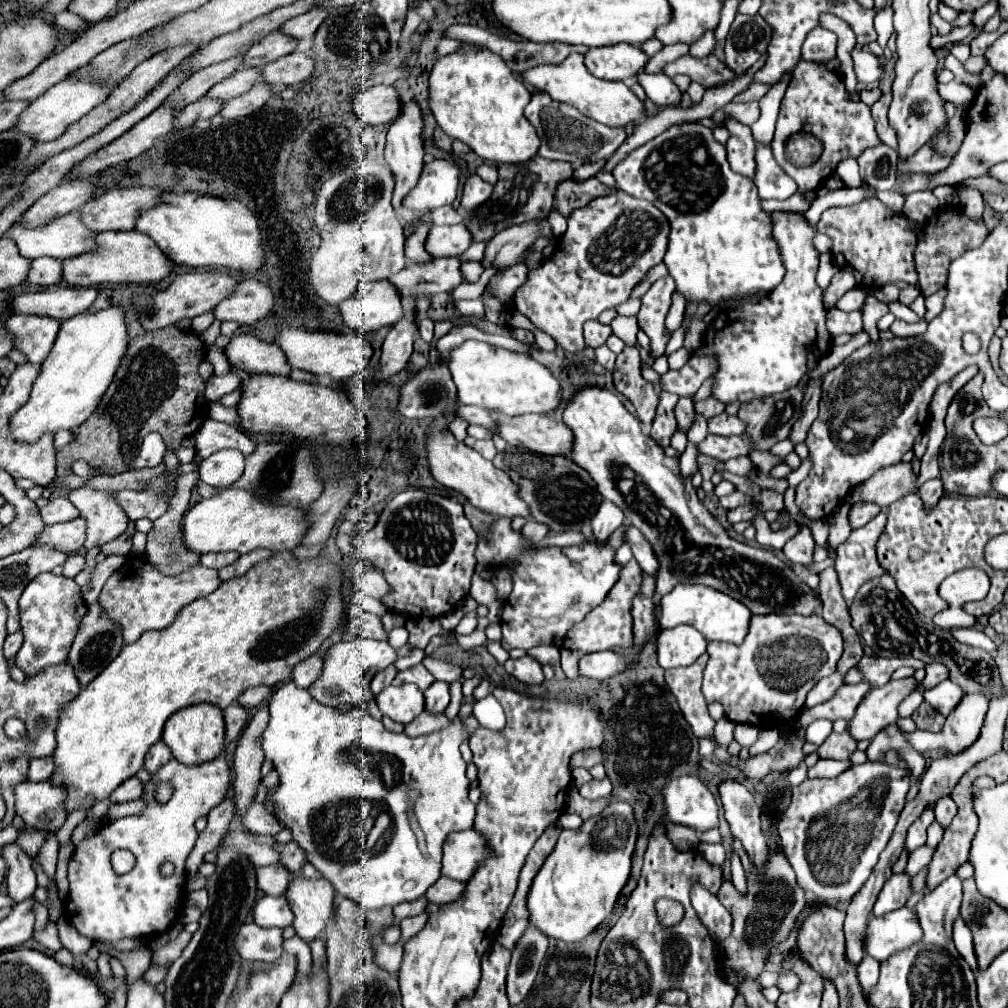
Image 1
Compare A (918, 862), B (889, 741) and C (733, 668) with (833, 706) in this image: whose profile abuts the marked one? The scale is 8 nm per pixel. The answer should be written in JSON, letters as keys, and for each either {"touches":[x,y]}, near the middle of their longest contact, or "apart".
{"A":"apart","B":"apart","C":{"touches":[799,713]}}

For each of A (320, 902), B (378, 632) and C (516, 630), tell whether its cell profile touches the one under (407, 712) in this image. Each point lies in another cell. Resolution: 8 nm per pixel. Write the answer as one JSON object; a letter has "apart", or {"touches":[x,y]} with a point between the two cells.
{"A":"apart","B":"apart","C":"apart"}

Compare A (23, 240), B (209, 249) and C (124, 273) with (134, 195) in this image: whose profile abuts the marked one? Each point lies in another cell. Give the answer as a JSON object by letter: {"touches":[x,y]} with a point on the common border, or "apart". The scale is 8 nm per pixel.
{"A":{"touches":[84,224]},"B":{"touches":[147,209]},"C":{"touches":[114,230]}}

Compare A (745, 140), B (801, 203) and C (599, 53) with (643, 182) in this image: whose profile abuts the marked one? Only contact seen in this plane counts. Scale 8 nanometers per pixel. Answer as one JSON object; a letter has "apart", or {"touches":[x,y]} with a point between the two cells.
{"A":{"touches":[731,167]},"B":{"touches":[762,207]},"C":"apart"}

